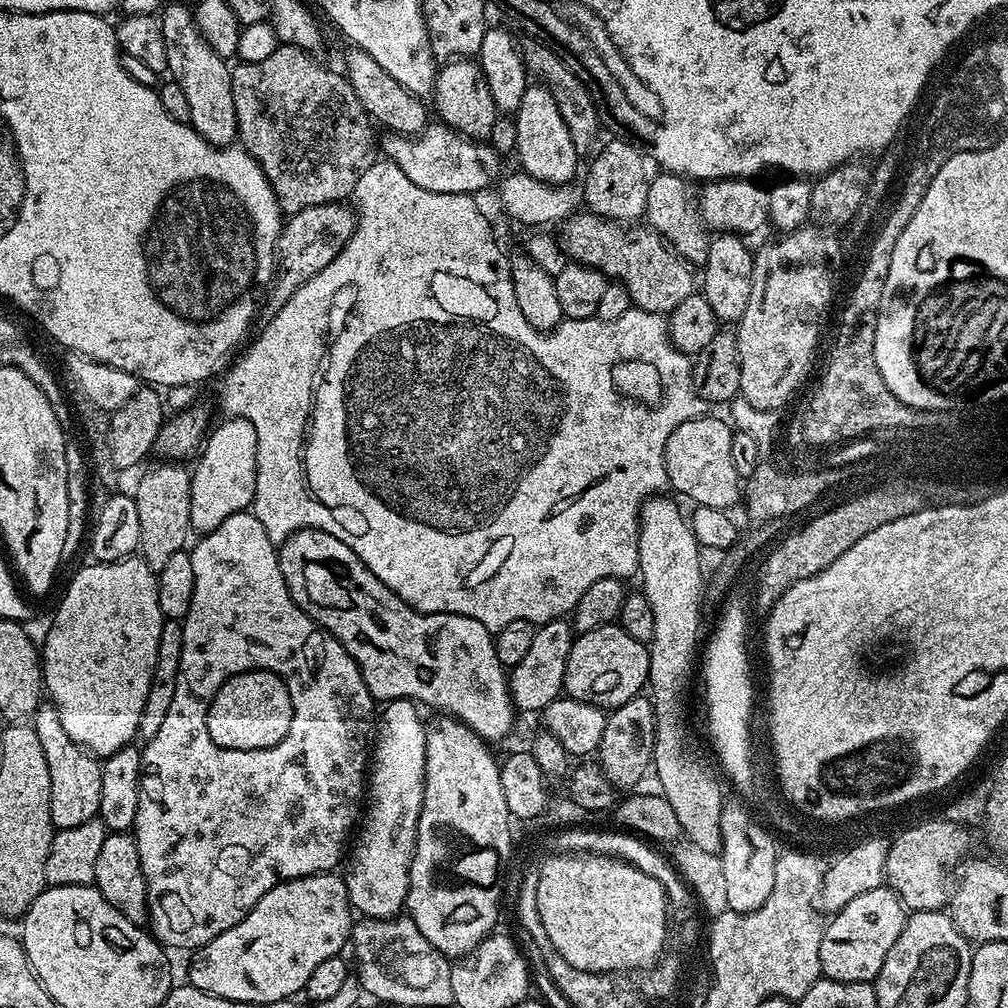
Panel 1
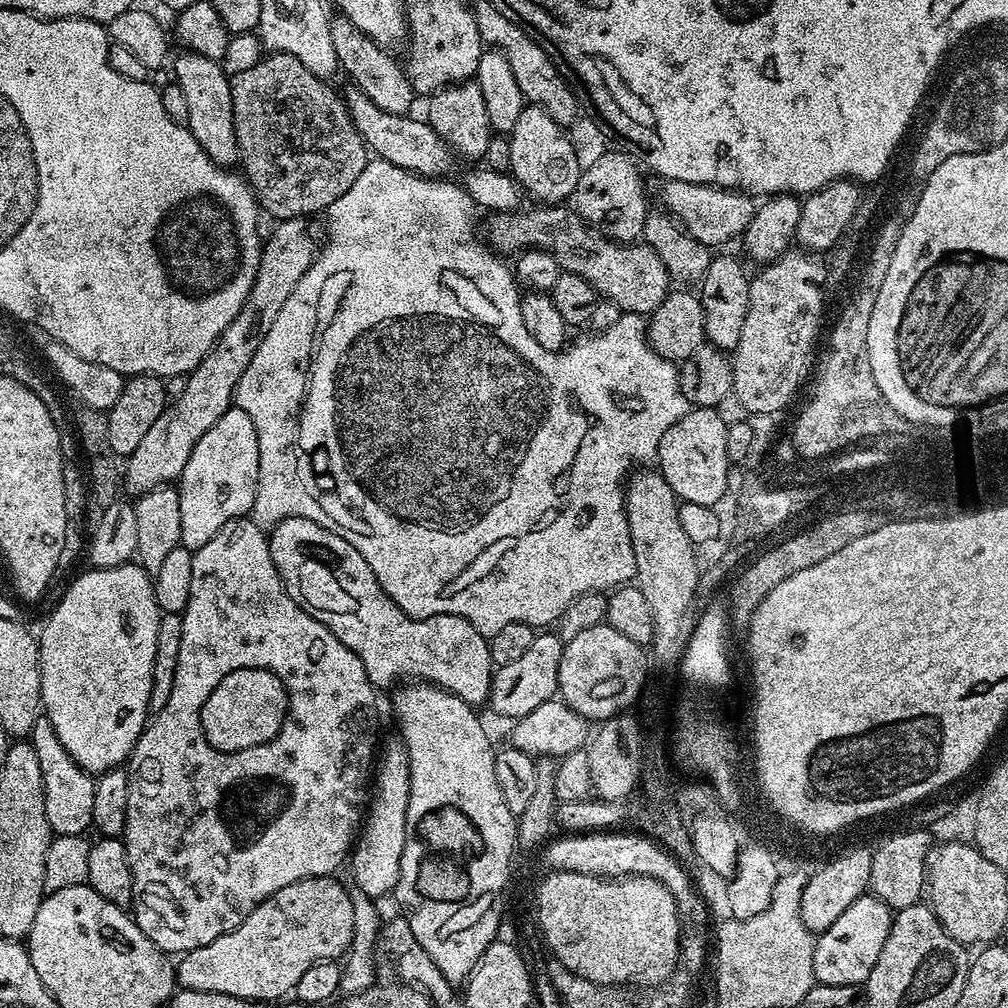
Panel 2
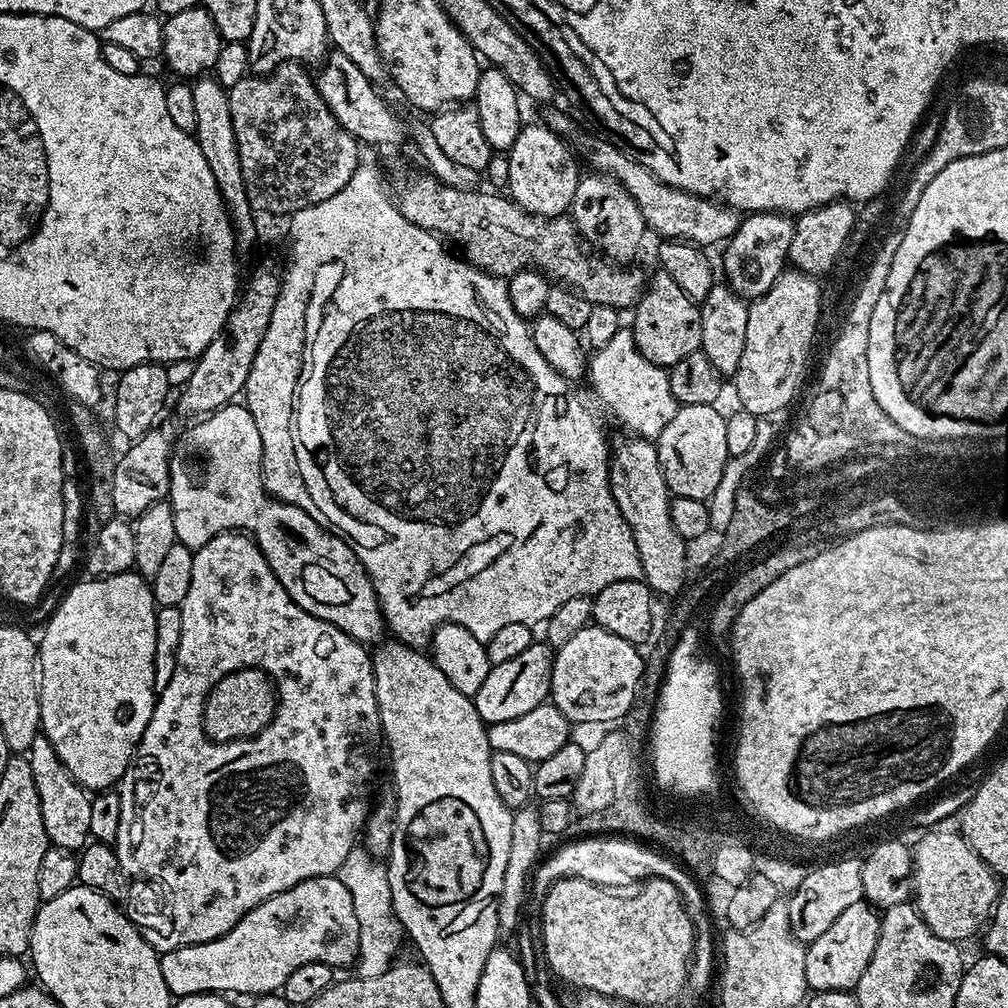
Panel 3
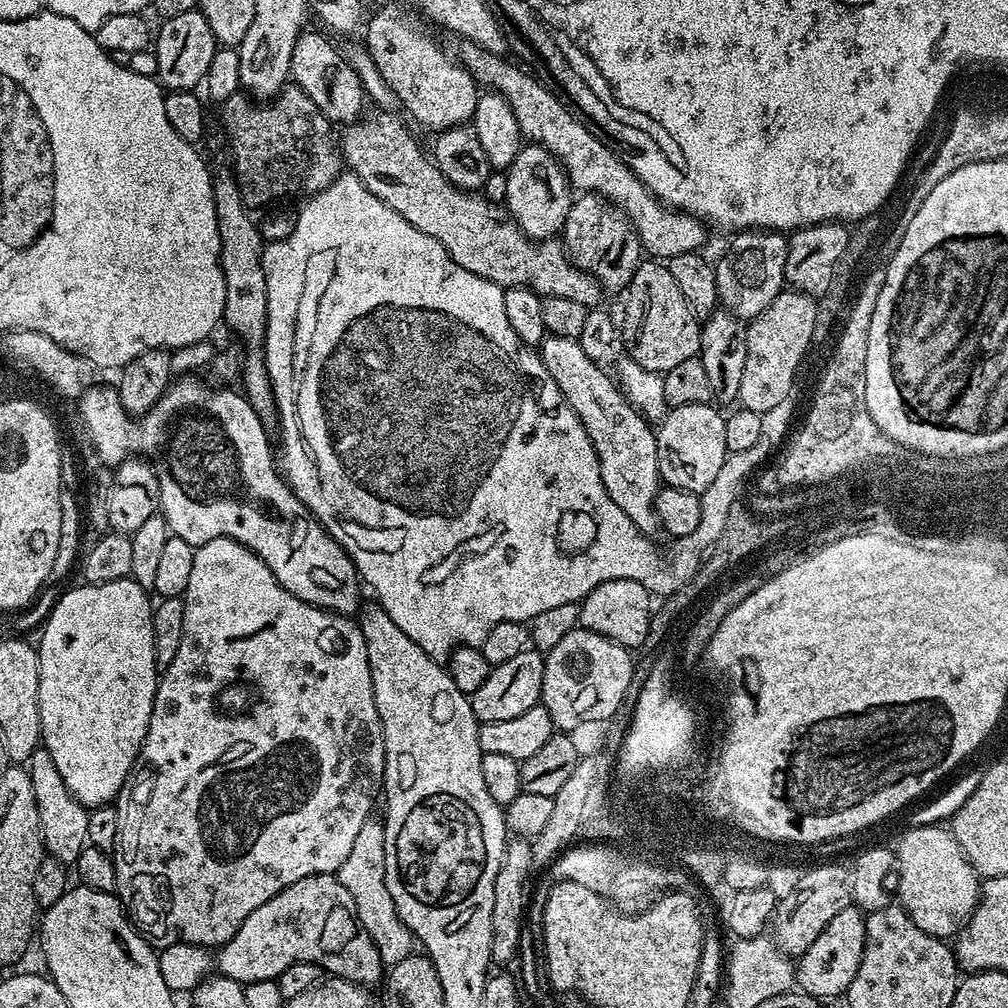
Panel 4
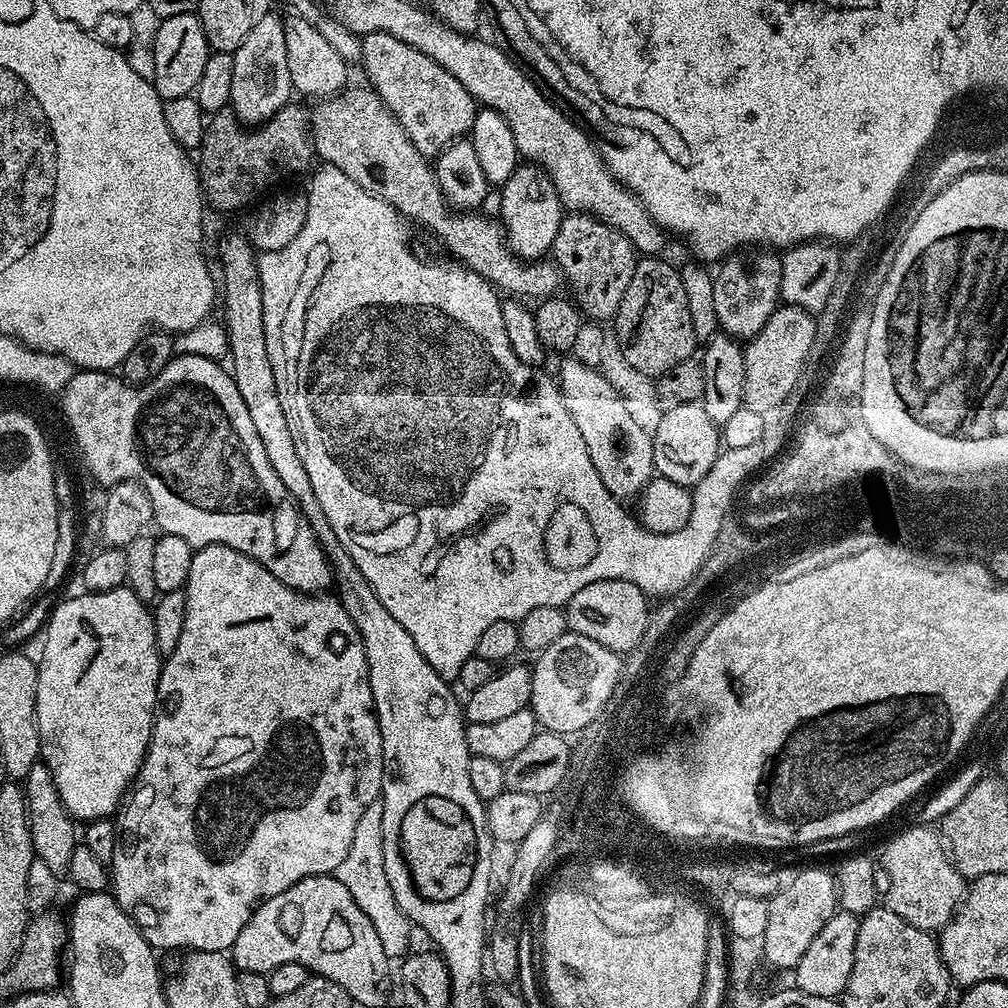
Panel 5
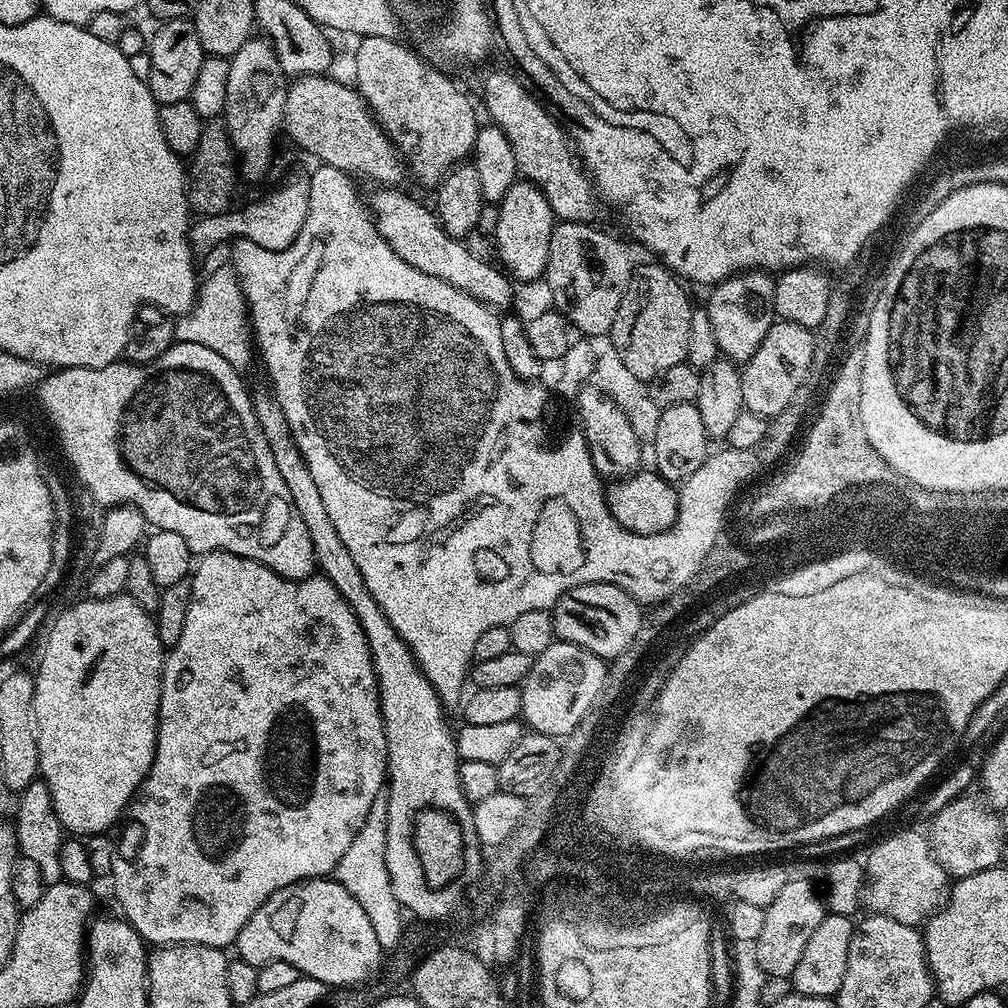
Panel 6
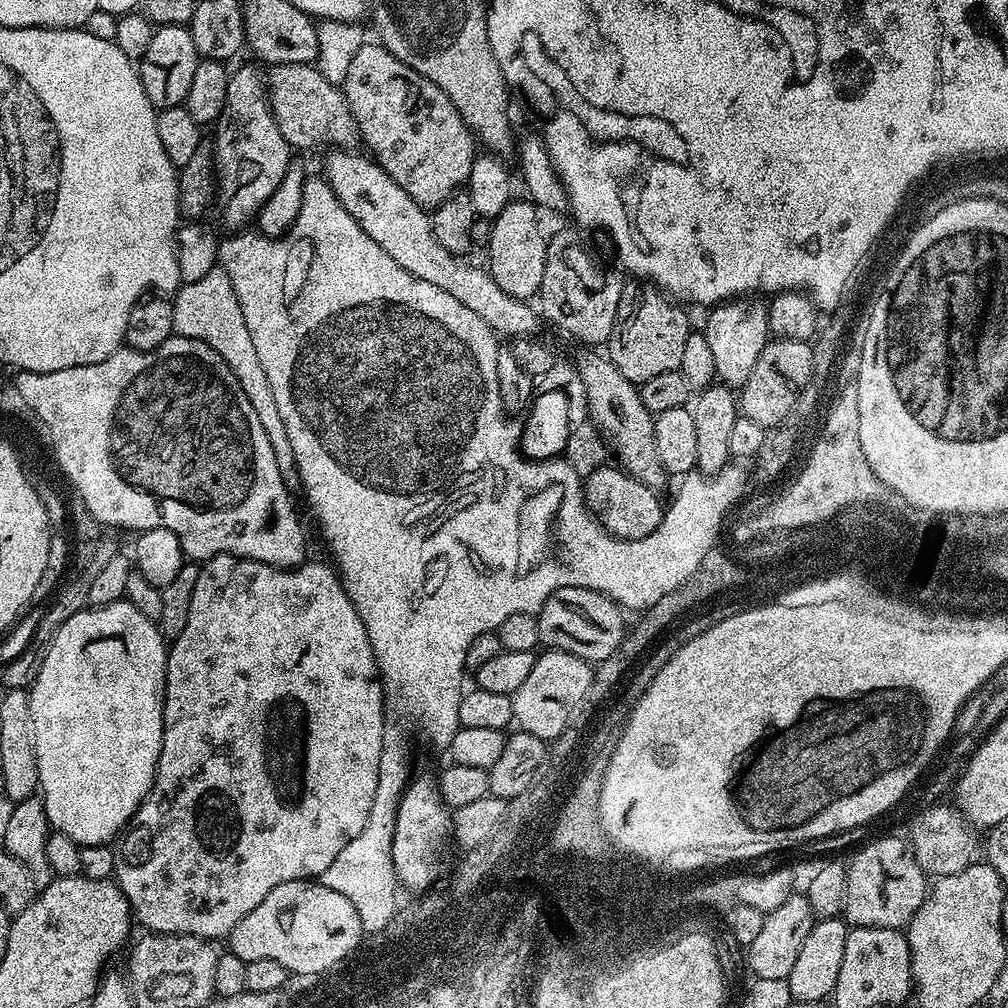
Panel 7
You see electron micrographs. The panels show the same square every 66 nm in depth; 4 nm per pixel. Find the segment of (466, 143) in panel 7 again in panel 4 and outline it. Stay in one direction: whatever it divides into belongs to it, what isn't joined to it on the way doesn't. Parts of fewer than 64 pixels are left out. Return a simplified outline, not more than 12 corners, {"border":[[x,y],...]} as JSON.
{"border":[[400,8],[366,47],[400,107],[432,134],[471,121],[478,85]]}

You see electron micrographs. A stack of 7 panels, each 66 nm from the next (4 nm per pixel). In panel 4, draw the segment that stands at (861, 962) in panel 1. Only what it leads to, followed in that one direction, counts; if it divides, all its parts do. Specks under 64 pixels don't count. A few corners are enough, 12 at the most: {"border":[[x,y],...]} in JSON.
{"border":[[841,910],[794,964],[799,991],[843,997],[866,946],[866,916]]}

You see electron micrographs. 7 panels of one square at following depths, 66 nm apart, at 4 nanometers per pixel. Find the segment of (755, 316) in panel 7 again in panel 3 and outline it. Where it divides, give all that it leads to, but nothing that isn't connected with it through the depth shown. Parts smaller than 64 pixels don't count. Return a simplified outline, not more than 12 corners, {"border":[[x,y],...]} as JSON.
{"border":[[745,215],[723,279],[749,302],[786,271],[793,217]]}

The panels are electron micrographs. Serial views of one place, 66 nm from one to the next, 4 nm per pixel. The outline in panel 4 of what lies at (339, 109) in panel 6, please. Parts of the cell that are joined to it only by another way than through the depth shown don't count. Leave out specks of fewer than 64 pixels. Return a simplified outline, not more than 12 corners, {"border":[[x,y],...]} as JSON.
{"border":[[399,115],[339,137],[343,163],[470,274],[595,309],[559,239],[455,188]]}

